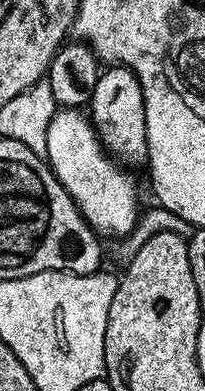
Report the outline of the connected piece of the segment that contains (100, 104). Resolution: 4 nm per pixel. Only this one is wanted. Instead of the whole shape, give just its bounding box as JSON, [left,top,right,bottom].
[87,66,149,166]

